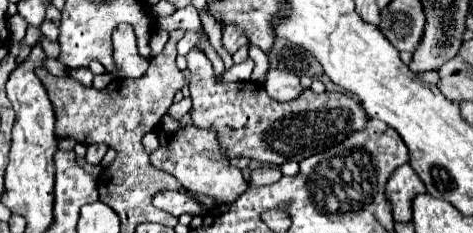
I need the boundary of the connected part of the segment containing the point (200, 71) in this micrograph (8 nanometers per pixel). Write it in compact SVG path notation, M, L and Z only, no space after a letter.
M193 47L187 53L187 69L191 71L189 89L191 89L191 119L197 129L213 129L217 133L217 141L221 145L221 153L225 157L249 157L261 163L269 165L281 165L287 161L303 161L305 157L311 157L315 153L321 153L325 149L331 149L333 145L339 145L341 141L349 139L353 133L365 129L369 117L365 115L365 109L359 101L353 97L341 93L341 91L327 91L327 93L313 93L311 89L303 91L293 101L273 101L265 93L265 89L259 83L253 81L239 81L239 83L215 83L215 73L211 61L201 53L197 47Z

